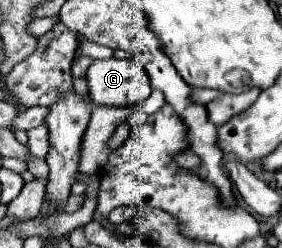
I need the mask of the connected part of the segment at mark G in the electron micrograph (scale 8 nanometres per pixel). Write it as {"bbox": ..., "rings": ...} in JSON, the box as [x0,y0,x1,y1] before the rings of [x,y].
{"bbox":[86,59,152,107],"rings":[[[96,59],[88,67],[86,81],[94,105],[126,107],[152,93],[148,71],[136,59]]]}

